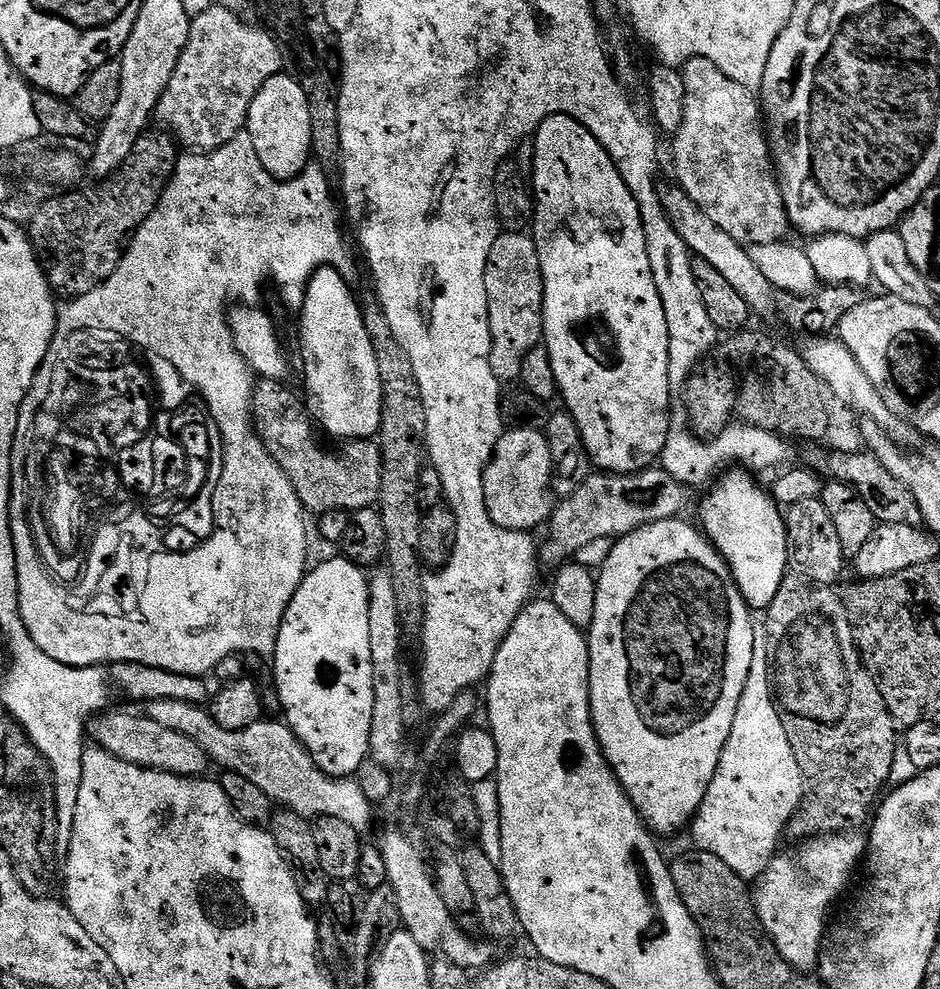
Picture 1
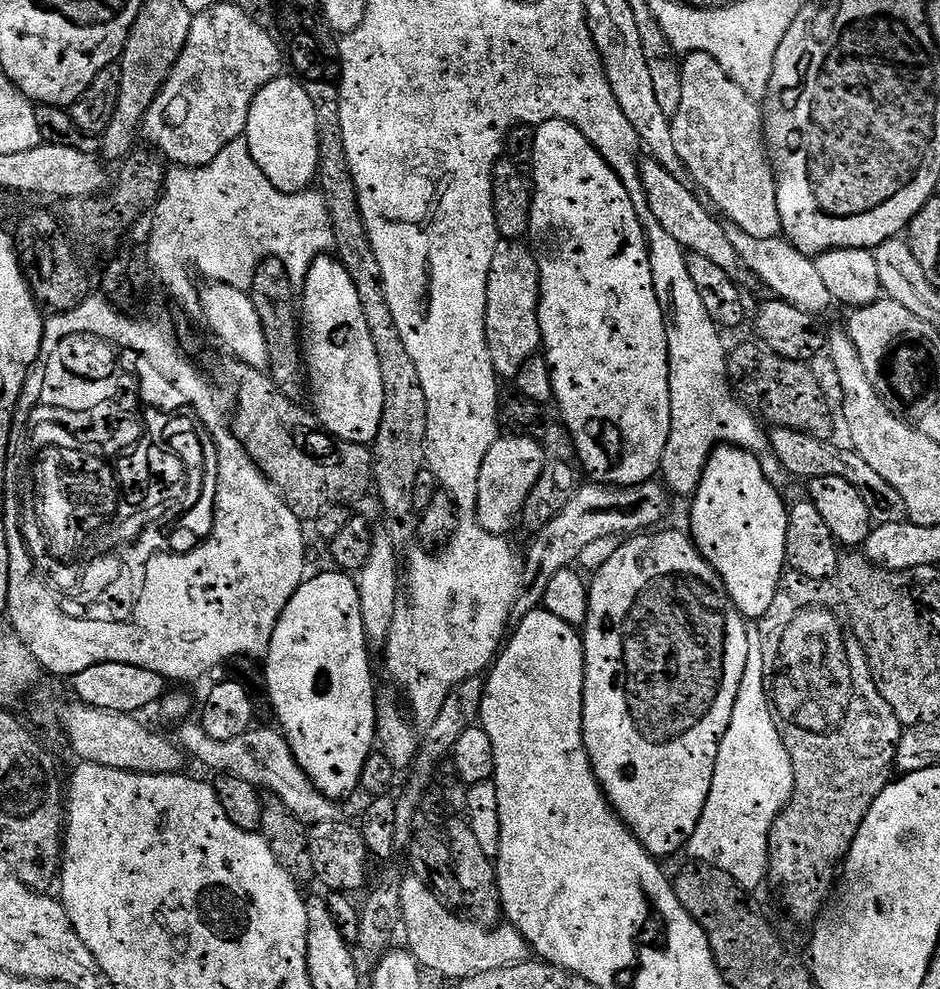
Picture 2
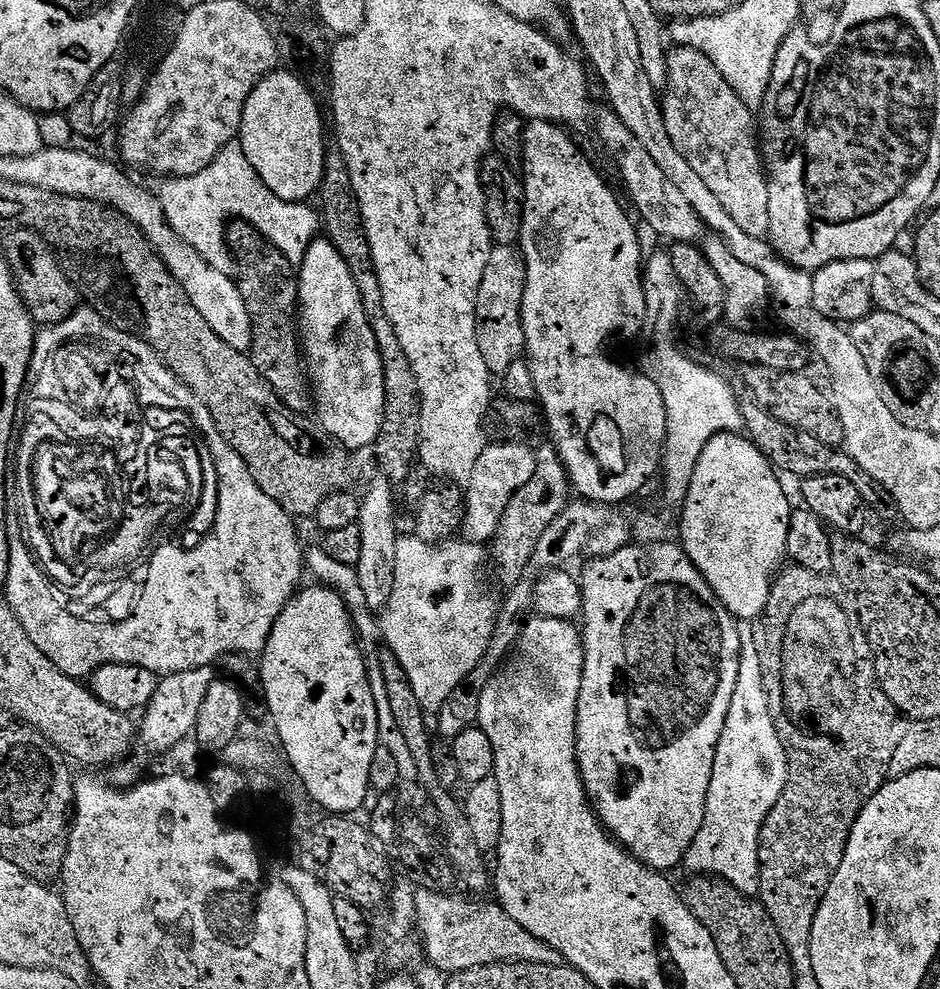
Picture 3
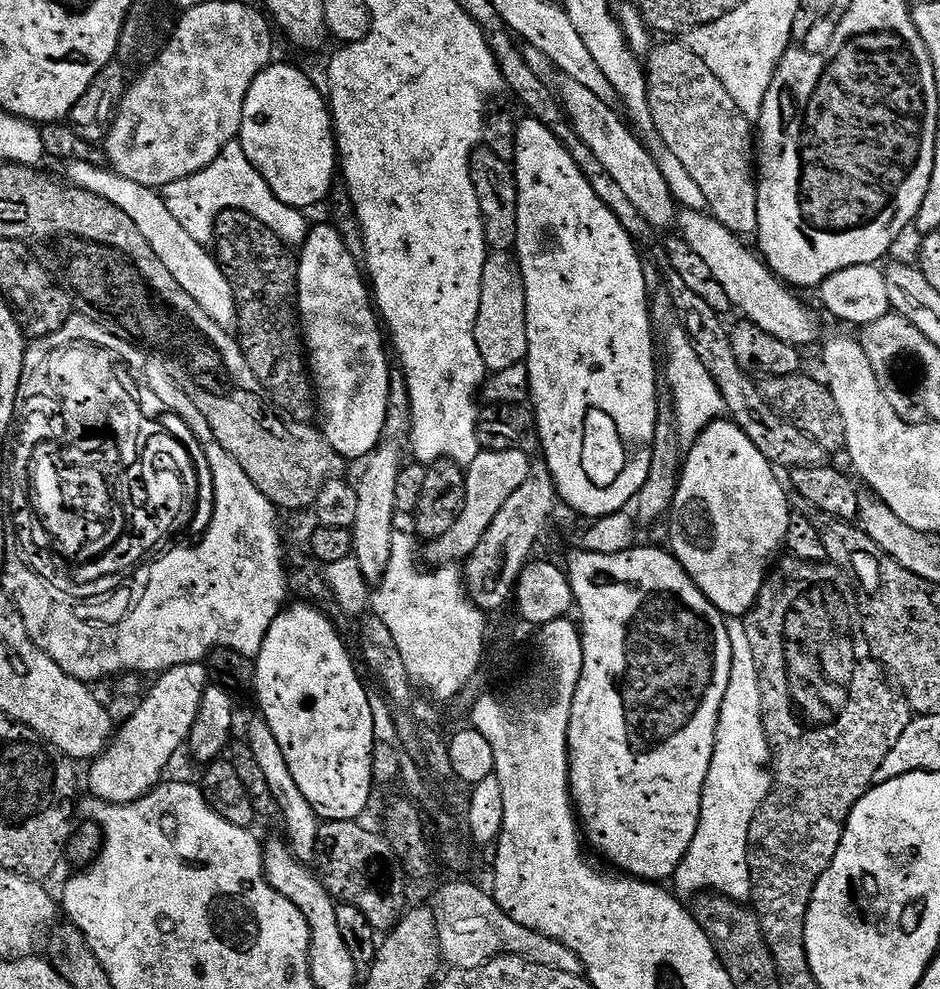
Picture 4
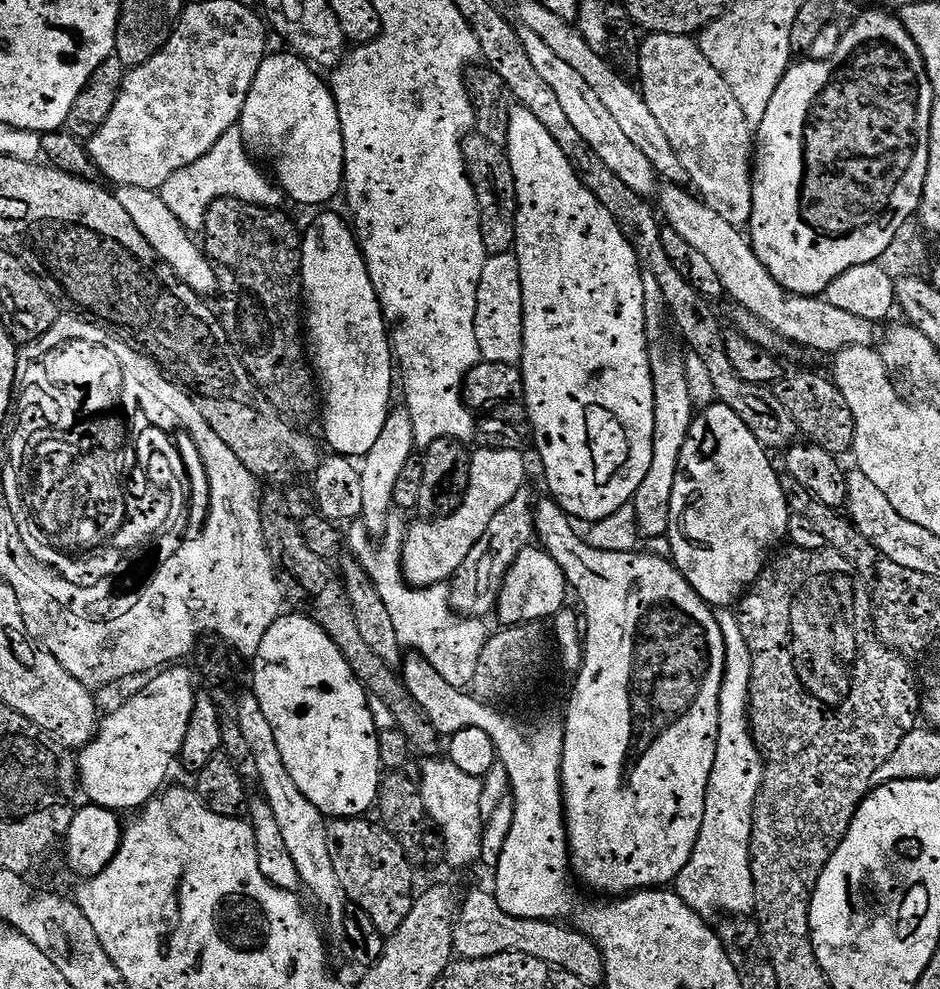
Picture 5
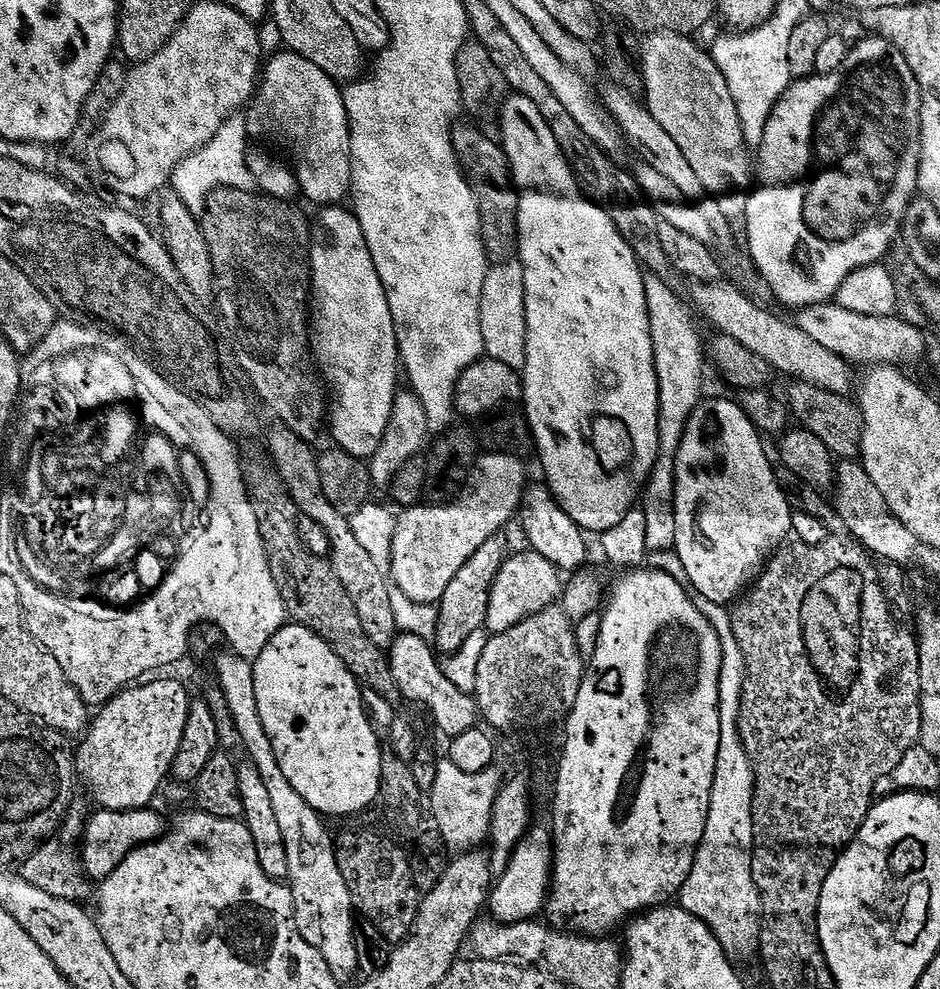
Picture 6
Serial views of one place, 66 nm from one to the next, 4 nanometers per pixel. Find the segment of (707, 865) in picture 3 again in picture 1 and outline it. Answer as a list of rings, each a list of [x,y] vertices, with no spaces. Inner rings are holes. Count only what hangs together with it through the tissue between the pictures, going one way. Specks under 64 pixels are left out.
[[[757,644],[754,648],[754,662],[750,666],[750,678],[746,678],[746,686],[742,690],[742,698],[734,714],[730,738],[722,750],[718,770],[706,790],[706,798],[690,825],[690,833],[692,832],[697,846],[704,854],[718,857],[727,866],[728,871],[744,882],[759,881],[773,867],[777,859],[776,847],[780,844],[780,835],[787,824],[789,827],[793,823],[806,792],[804,778],[794,758],[794,750],[786,738],[780,713],[776,711],[774,692],[766,675],[767,667],[768,657],[763,655],[763,647]]]

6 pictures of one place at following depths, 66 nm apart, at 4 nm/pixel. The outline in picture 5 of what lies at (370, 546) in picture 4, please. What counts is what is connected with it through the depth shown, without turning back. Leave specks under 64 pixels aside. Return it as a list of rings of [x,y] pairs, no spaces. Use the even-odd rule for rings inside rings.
[[[395,407],[389,413],[386,426],[383,427],[382,434],[378,436],[378,441],[374,444],[374,449],[369,452],[368,457],[363,459],[360,468],[363,489],[363,510],[360,518],[363,527],[374,538],[382,536],[388,529],[390,522],[390,517],[388,516],[394,502],[394,494],[398,482],[416,447],[417,443],[414,438],[411,414],[409,414],[405,407]]]

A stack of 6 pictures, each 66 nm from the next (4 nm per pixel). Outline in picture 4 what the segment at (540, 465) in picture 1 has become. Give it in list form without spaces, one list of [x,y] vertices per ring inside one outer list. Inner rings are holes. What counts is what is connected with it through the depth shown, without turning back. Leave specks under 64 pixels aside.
[[[481,450],[474,458],[474,462],[467,465],[464,482],[464,507],[456,517],[452,528],[441,533],[431,541],[428,556],[437,565],[443,566],[453,562],[460,562],[467,558],[478,546],[479,540],[485,534],[490,522],[506,498],[517,490],[527,476],[529,453],[518,450]]]

